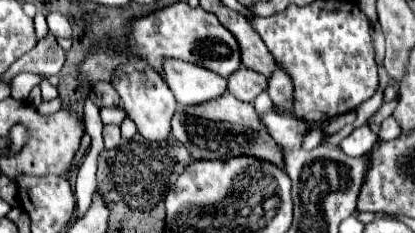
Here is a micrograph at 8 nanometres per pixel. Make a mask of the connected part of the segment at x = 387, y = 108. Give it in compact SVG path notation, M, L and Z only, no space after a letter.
M395 97L395 99L393 99L393 101L389 101L389 103L383 103L383 105L379 107L379 111L369 119L369 123L381 123L383 119L387 119L387 117L395 111L397 103L399 103L399 97Z

